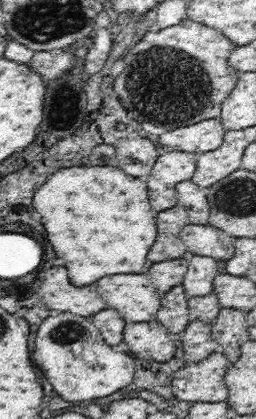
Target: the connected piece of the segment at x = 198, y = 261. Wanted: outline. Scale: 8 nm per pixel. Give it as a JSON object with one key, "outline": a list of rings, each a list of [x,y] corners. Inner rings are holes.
{"outline":[[[193,255],[188,261],[182,285],[189,297],[207,296],[214,292],[214,280],[219,274],[217,259]]]}

